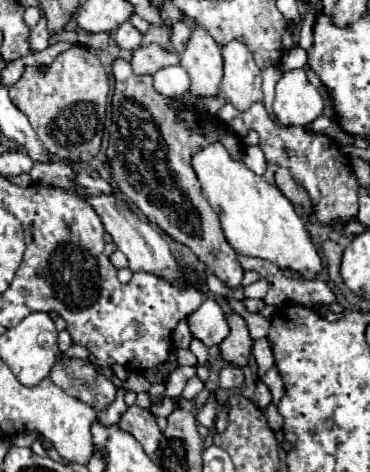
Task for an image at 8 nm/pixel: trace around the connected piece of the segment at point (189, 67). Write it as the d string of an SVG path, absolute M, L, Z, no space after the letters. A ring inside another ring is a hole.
M197 25L191 31L185 53L181 55L181 67L189 73L193 97L215 97L219 93L223 79L221 47L205 27Z

